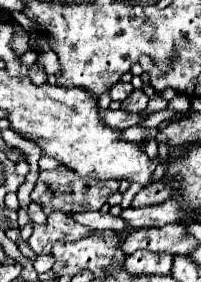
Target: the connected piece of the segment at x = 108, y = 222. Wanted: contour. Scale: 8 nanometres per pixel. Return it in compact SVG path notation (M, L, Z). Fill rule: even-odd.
M83 211L83 213L73 213L71 215L77 223L91 227L93 231L125 231L127 225L125 221L121 221L121 217L113 217L109 213L101 213L101 211Z

